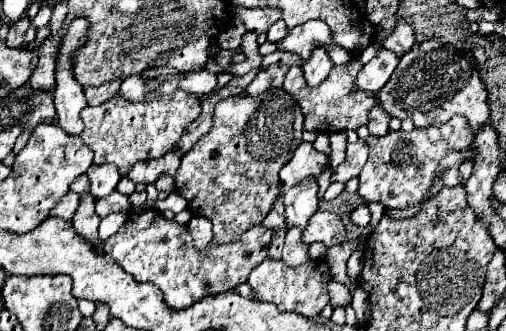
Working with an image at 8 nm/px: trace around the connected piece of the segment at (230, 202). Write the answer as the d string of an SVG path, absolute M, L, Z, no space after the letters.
M283 90L265 92L265 96L247 98L243 94L221 100L215 106L213 126L199 142L181 158L175 174L175 192L187 200L187 208L193 216L203 216L213 222L213 246L231 244L239 240L251 226L261 224L263 216L271 210L279 194L279 170L289 162L289 156L301 144L303 114L297 102Z

